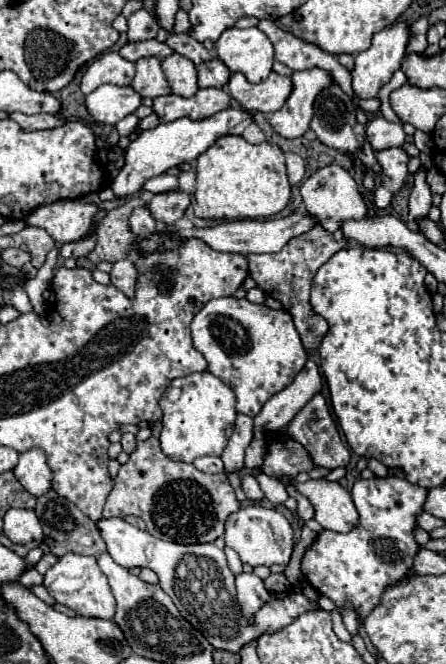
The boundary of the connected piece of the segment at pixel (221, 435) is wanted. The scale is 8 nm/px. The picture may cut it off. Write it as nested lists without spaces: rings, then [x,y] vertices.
[[[209,371],[191,373],[175,379],[163,393],[159,407],[163,411],[163,429],[159,435],[161,449],[167,457],[183,463],[193,463],[197,457],[221,455],[235,425],[235,393]]]

